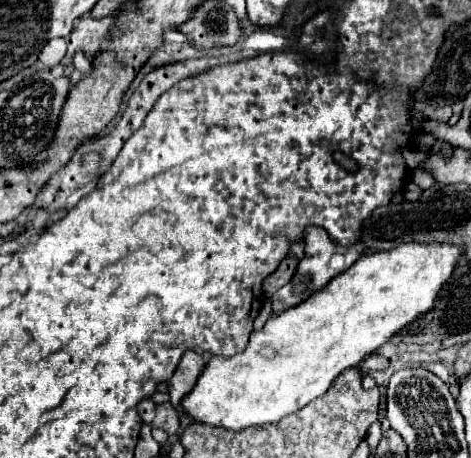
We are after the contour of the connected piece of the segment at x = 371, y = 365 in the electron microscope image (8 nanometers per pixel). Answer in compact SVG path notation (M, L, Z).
M373 353L373 357L367 357L363 363L361 363L361 371L383 371L389 367L389 359L385 359L383 355L379 353Z

